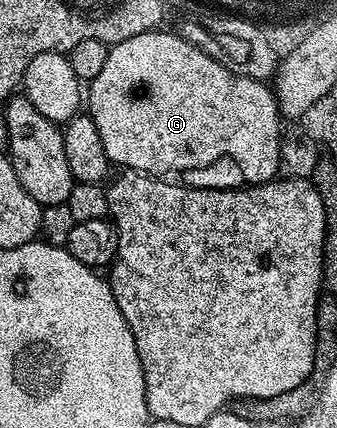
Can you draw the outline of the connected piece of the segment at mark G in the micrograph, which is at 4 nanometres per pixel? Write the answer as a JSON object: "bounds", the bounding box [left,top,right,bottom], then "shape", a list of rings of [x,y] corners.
{"bounds":[85,29,281,189],"shape":[[[156,29],[137,33],[137,37],[129,37],[125,41],[114,44],[105,57],[105,66],[97,77],[89,80],[85,91],[85,107],[89,112],[93,125],[97,125],[97,133],[101,133],[101,145],[105,145],[105,153],[116,168],[138,171],[140,175],[152,177],[181,177],[189,187],[221,187],[234,189],[244,185],[269,183],[279,174],[279,145],[281,142],[281,112],[275,100],[275,92],[264,80],[250,79],[244,75],[233,73],[209,57],[197,45],[185,41],[174,30]]]}

